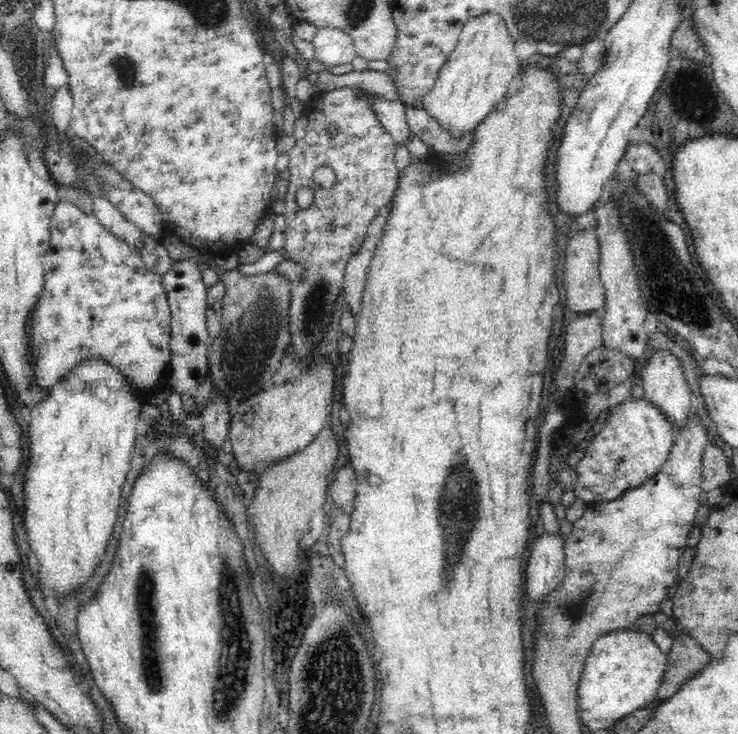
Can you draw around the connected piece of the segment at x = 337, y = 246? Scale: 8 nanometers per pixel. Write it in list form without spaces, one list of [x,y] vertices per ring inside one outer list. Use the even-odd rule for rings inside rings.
[[[353,87],[336,88],[330,92],[318,93],[309,101],[303,111],[307,118],[306,134],[298,139],[287,152],[290,156],[287,169],[290,171],[290,182],[283,204],[286,220],[284,261],[302,265],[302,276],[291,281],[290,324],[292,324],[292,344],[294,354],[300,360],[312,356],[318,340],[322,340],[326,326],[330,324],[334,302],[342,294],[344,269],[347,262],[358,252],[366,238],[368,227],[385,204],[390,204],[398,188],[398,166],[395,160],[396,146],[392,135],[382,124],[378,111],[374,108],[374,96],[368,97]],[[336,124],[336,132],[330,134],[330,126]],[[320,166],[329,166],[336,174],[334,185],[328,189],[318,188],[314,181],[314,172]],[[300,188],[310,188],[313,202],[308,208],[301,208],[296,203],[296,192]]]

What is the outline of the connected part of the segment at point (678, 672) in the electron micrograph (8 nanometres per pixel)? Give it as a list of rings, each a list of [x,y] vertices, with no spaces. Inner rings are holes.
[[[676,634],[674,644],[667,653],[664,678],[656,693],[656,702],[672,696],[698,670],[712,660],[712,657],[688,634]]]

